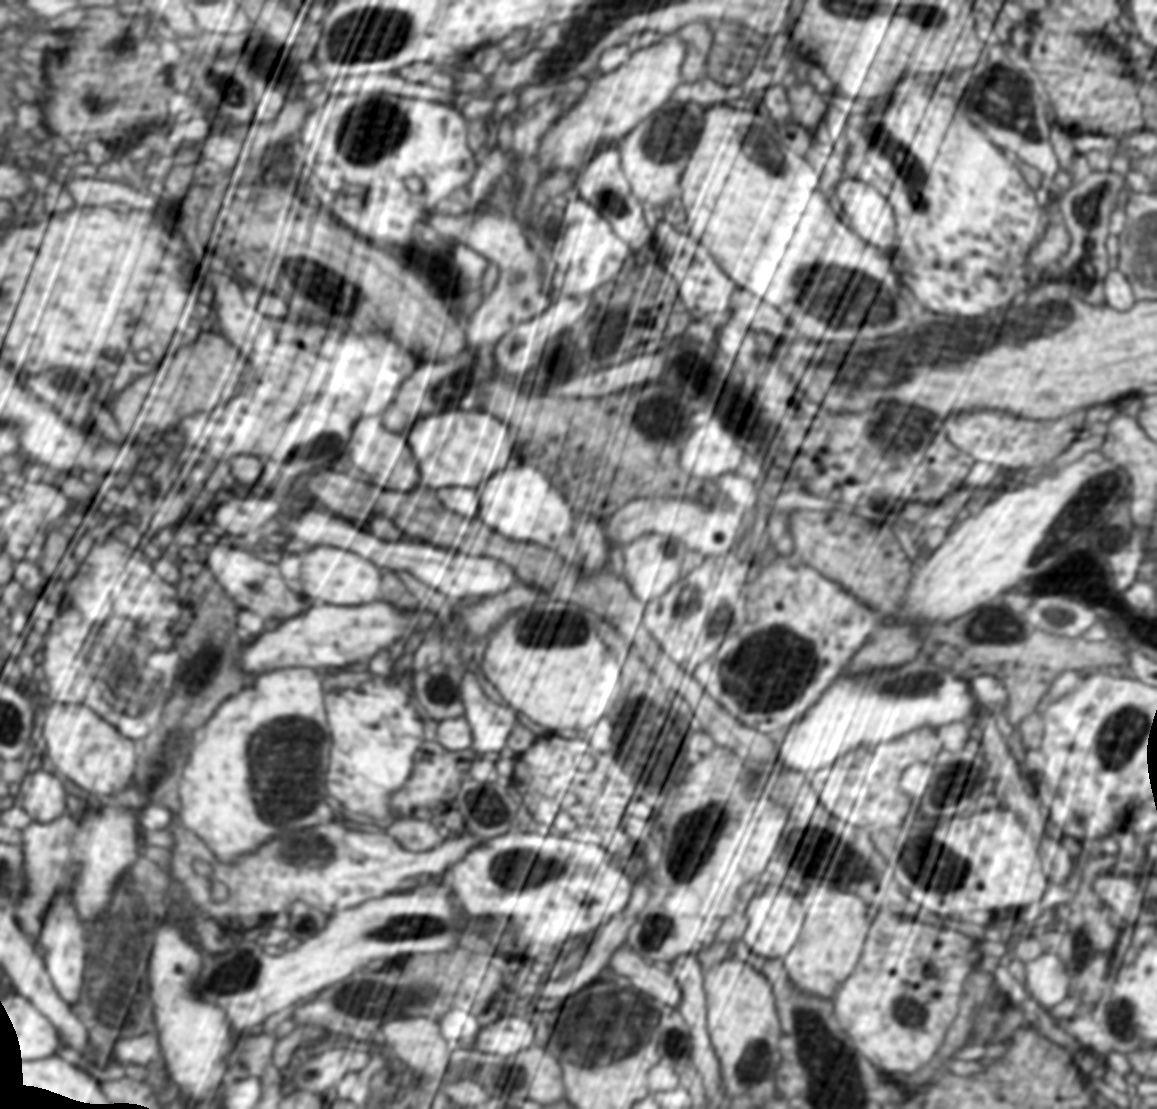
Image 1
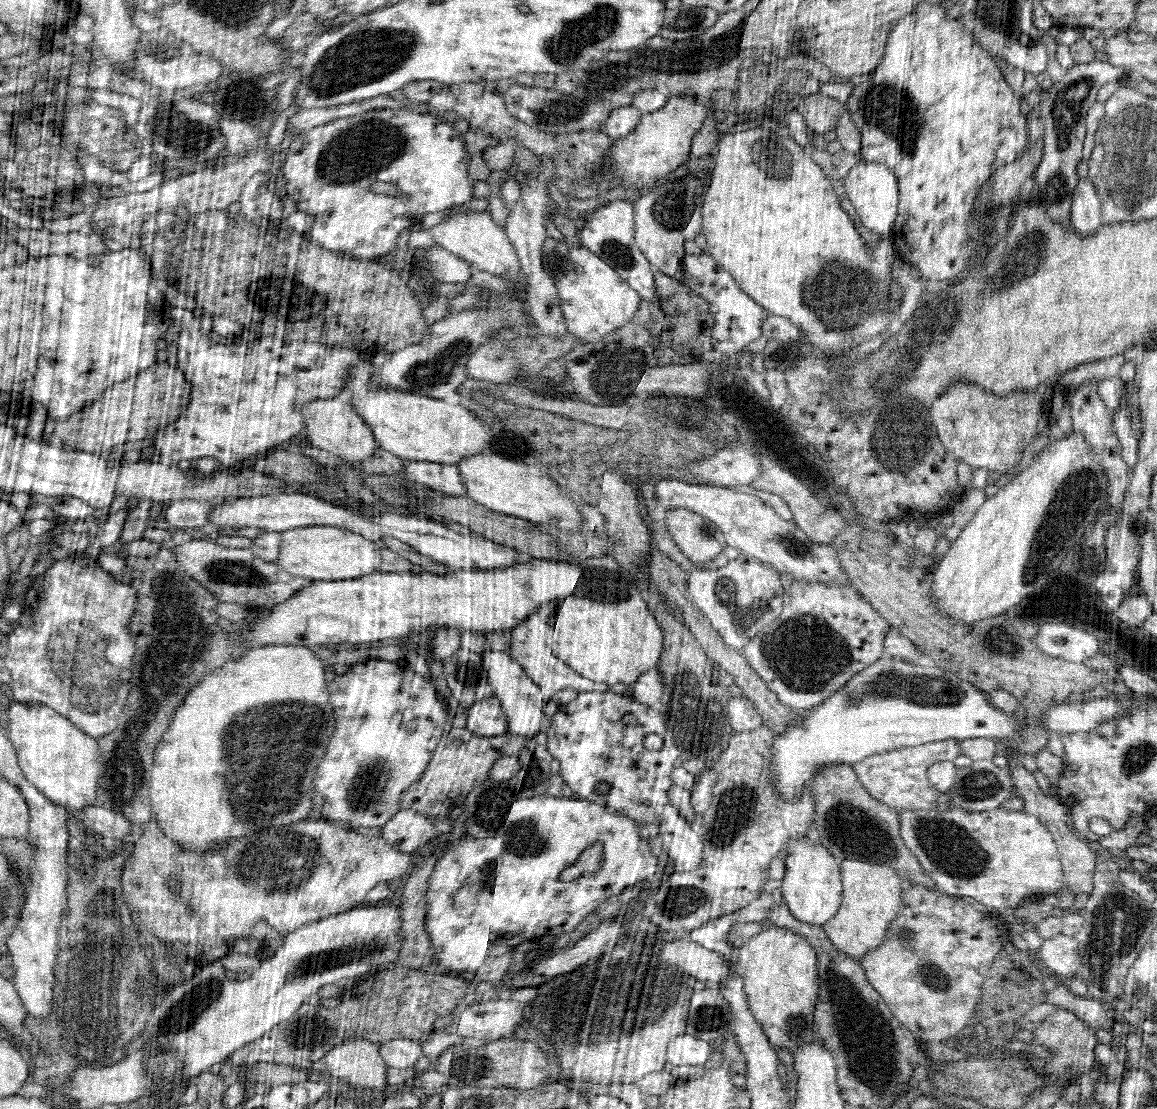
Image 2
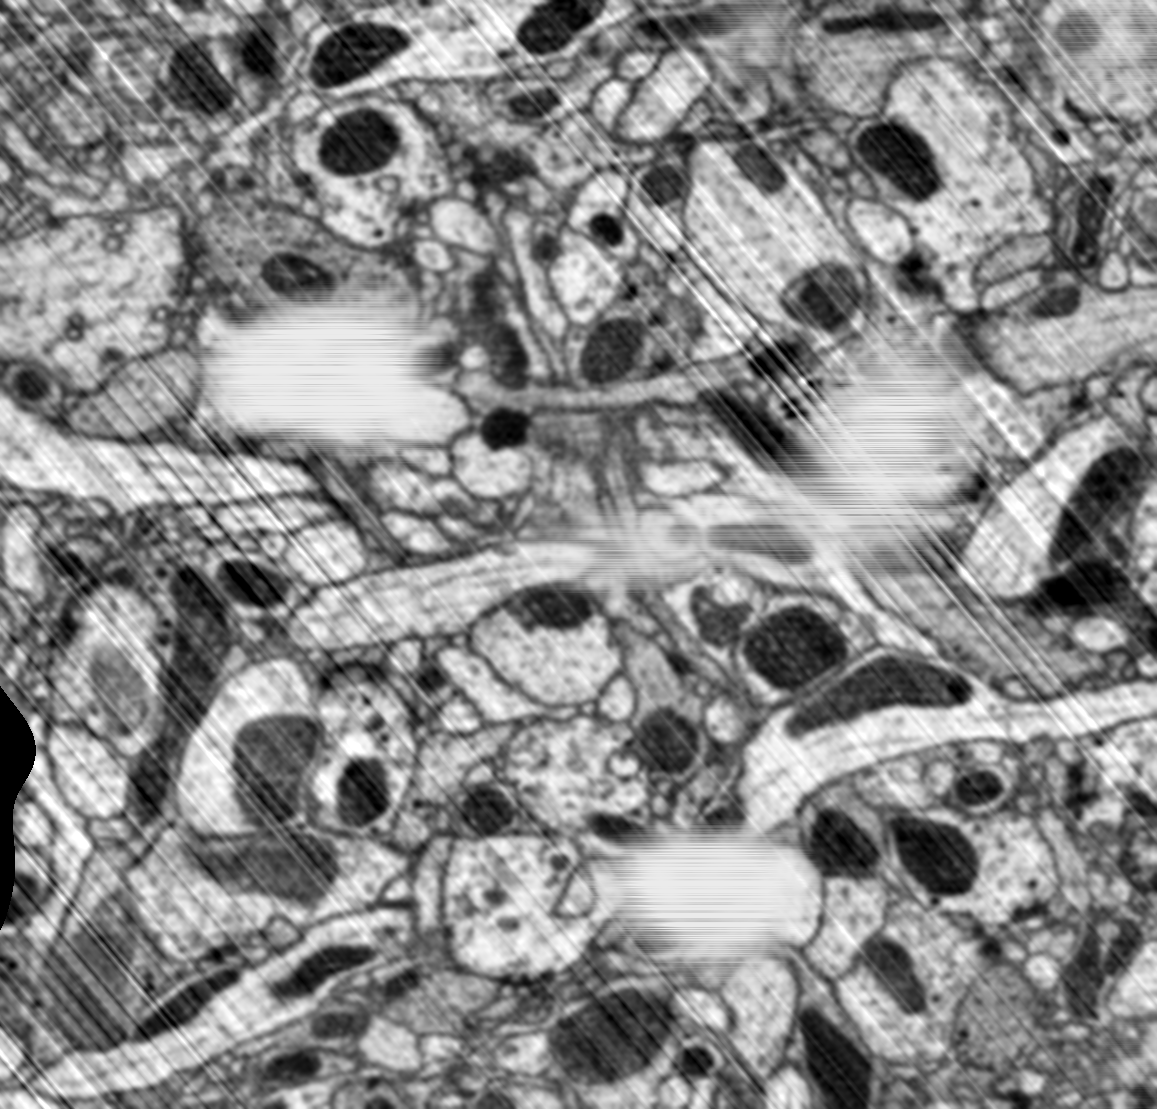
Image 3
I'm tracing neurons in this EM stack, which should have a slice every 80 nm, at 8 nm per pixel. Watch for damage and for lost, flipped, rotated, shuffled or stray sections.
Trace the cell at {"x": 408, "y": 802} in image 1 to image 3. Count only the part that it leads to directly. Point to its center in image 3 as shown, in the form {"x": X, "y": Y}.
{"x": 444, "y": 760}

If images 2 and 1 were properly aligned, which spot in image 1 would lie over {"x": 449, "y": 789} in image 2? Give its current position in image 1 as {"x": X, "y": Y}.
{"x": 440, "y": 797}

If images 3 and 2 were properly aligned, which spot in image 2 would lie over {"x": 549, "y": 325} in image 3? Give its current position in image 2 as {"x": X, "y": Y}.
{"x": 556, "y": 344}

